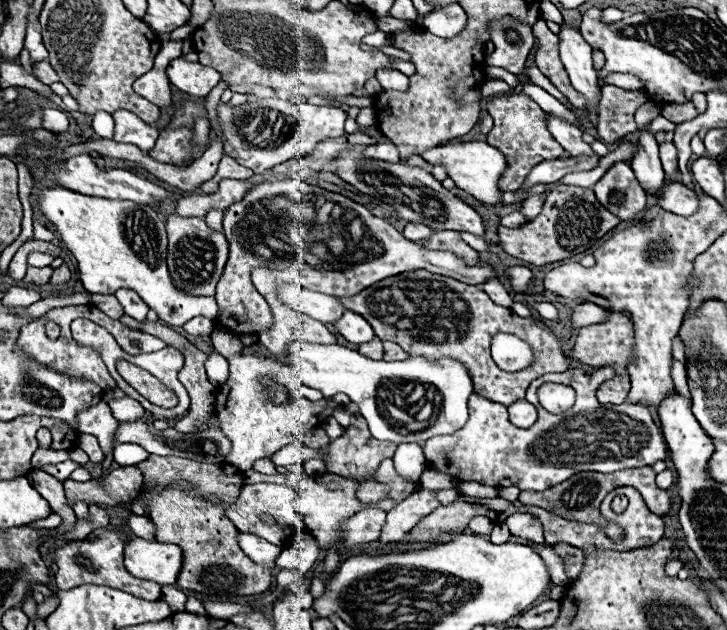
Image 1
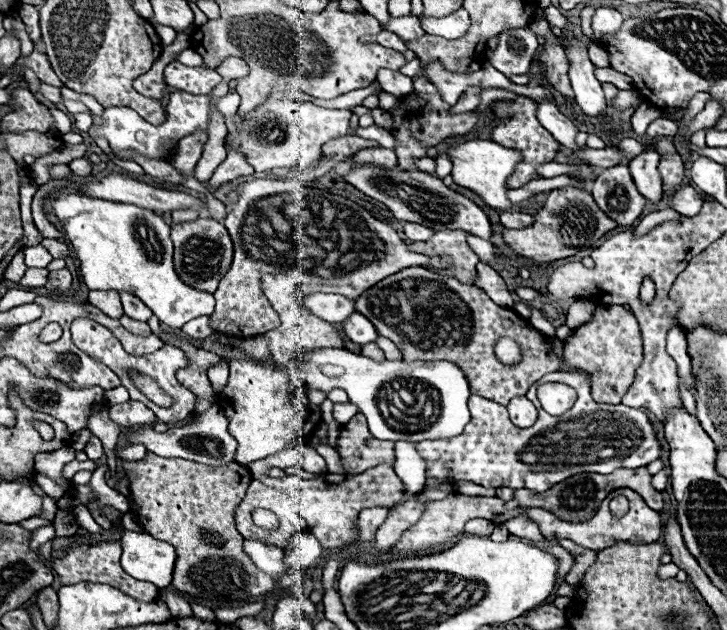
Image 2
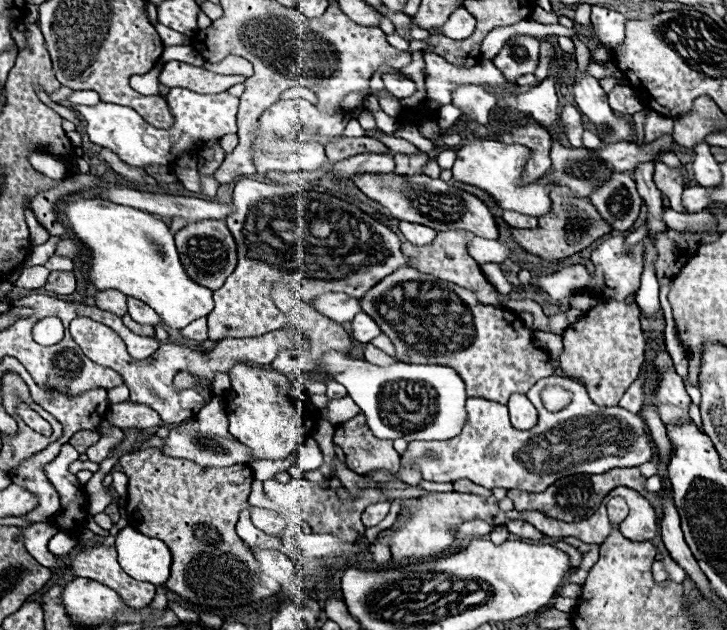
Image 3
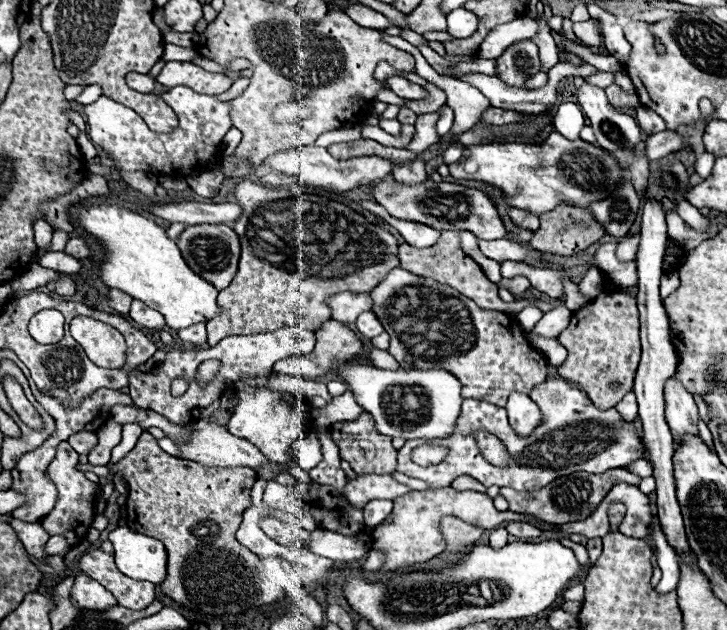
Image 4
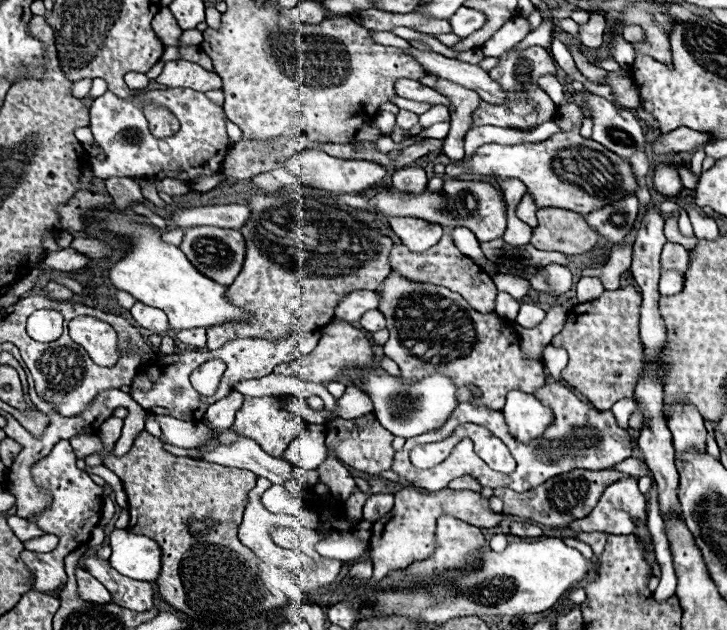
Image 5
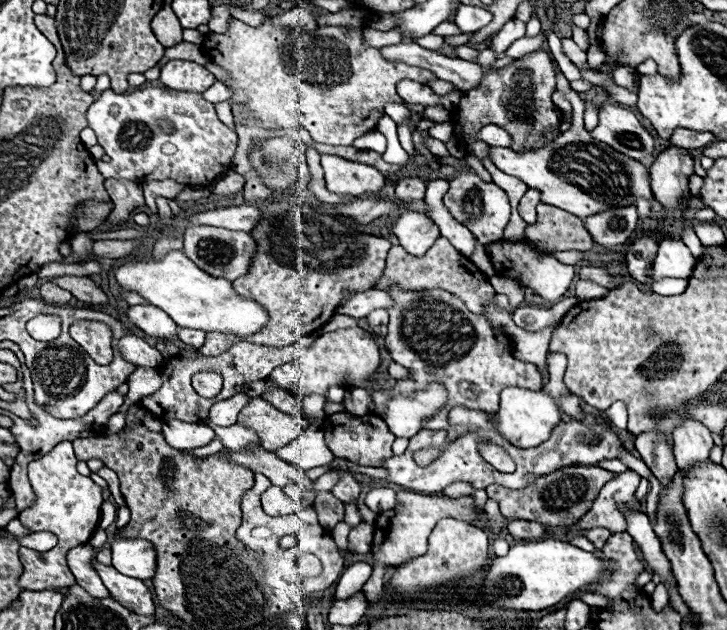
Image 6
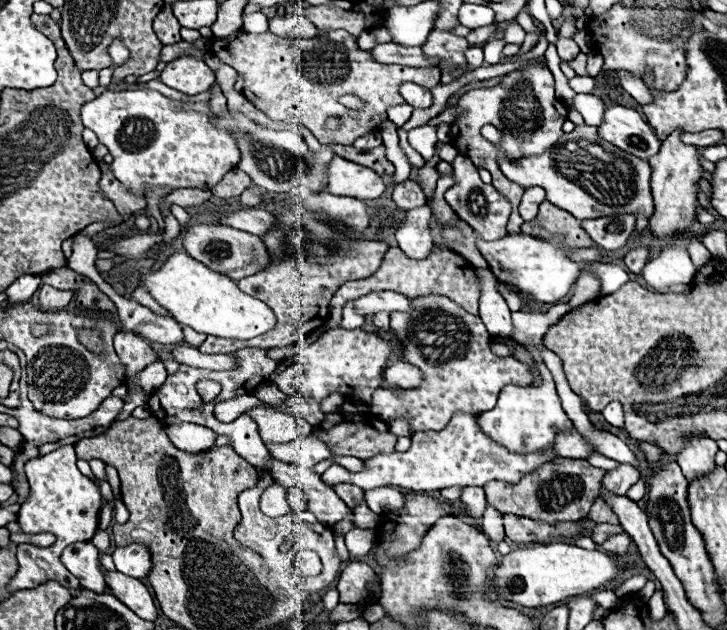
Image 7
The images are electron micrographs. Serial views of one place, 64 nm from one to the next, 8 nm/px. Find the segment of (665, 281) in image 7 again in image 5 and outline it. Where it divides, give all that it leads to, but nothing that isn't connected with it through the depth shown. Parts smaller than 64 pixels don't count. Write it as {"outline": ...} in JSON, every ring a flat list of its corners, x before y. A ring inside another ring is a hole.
{"outline":[[666,242,660,264,662,264,662,270,676,270,676,272,684,274,686,266,688,266,688,250,680,244]]}

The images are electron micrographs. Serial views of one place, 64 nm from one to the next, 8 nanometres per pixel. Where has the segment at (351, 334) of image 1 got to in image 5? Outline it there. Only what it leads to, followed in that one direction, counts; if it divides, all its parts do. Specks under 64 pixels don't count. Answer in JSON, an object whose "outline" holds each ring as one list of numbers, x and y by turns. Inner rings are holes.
{"outline":[[378,310,366,312,366,314,360,318,360,328,366,330,368,334,374,334,374,332,382,330,384,326,386,326,386,320,384,320,384,316,382,316]]}

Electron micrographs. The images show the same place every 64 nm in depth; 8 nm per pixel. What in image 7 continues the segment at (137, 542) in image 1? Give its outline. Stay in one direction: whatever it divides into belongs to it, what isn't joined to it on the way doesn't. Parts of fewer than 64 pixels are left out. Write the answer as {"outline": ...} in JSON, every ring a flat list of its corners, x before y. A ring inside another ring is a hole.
{"outline":[[128,544,128,546,118,546,112,552,116,570,132,576,132,578,146,578,150,572,152,556,150,550,144,544]]}

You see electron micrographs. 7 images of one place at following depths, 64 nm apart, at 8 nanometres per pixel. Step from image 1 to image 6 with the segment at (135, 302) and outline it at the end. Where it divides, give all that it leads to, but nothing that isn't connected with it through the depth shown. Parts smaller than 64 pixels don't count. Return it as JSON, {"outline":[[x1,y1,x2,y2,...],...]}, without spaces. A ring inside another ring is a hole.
{"outline":[[138,304,138,306,130,306,128,308,128,320,144,330,148,336,152,338,164,338,164,340,172,340,178,334,176,324,170,320,170,316,166,312,162,312,156,306,150,304]]}

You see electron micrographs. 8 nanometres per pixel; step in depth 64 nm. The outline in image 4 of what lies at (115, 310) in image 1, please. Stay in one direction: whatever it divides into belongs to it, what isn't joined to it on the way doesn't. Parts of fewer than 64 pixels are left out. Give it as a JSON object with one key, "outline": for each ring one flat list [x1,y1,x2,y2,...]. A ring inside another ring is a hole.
{"outline":[[108,290,108,294,106,294,106,302,108,302,108,306,110,308,114,308,118,314,128,314,128,310,130,310,130,302,132,302,132,298,128,296,128,294,122,294,120,290]]}

